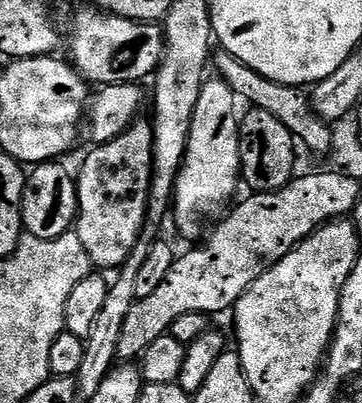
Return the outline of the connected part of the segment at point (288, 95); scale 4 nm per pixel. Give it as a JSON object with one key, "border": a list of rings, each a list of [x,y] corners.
{"border":[[[221,50],[218,53],[218,56],[217,53],[215,56],[216,75],[233,87],[238,101],[245,103],[246,100],[246,105],[267,110],[267,114],[275,114],[275,118],[279,118],[279,122],[283,122],[283,126],[287,126],[287,130],[291,130],[291,134],[302,145],[305,143],[311,151],[329,152],[332,150],[333,132],[329,129],[332,127],[326,121],[318,118],[311,107],[310,97],[306,93],[304,96],[301,93],[304,91],[300,87],[271,82],[271,78],[263,78],[263,74],[251,70],[251,66],[239,62],[239,58],[235,58],[230,52]]]}

